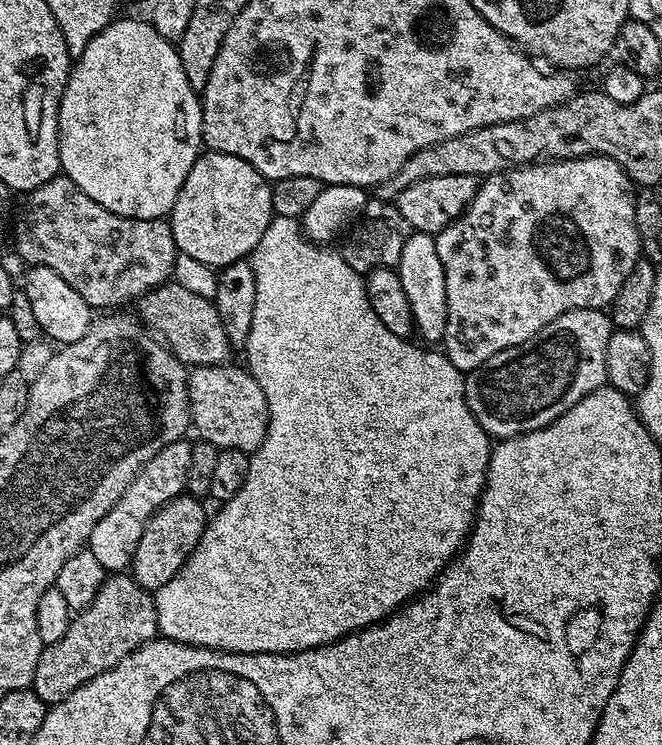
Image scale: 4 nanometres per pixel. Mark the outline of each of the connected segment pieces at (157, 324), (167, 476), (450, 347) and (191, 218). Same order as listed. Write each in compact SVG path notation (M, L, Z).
M169 282L141 296L138 307L144 327L155 333L185 366L223 364L229 359L230 345L218 310L213 301L202 298L202 294L194 294L194 290L186 290L186 286Z
M183 439L170 442L170 446L158 450L158 454L154 454L154 458L150 458L150 462L144 464L143 470L136 475L134 482L130 482L126 494L122 494L115 506L100 519L100 524L94 526L86 548L99 555L105 573L120 574L125 571L126 561L130 562L134 558L138 542L142 542L142 530L146 530L150 518L162 505L185 491L191 449L192 444Z
M583 156L577 160L550 160L535 164L523 164L520 168L512 168L509 172L495 172L492 176L483 177L477 192L471 203L465 209L463 215L457 217L443 230L435 234L438 246L438 258L442 258L442 270L446 274L446 330L442 341L444 355L454 362L459 372L475 372L482 362L494 358L502 350L510 350L510 346L518 346L538 330L550 326L554 318L566 314L575 308L599 308L607 309L612 299L622 290L622 282L626 282L626 274L634 270L636 261L641 259L638 230L635 228L635 206L637 193L634 191L633 181L614 162L605 156Z
M208 150L196 157L190 174L186 174L170 223L179 255L198 258L207 267L221 270L235 260L251 257L273 215L270 181L250 162Z

